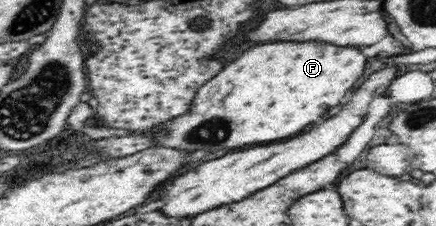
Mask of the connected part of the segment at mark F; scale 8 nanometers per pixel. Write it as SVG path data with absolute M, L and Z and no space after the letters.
M323 43L257 44L227 63L215 77L198 87L187 111L165 121L163 125L157 125L151 131L145 131L145 136L155 142L153 146L185 150L187 153L197 151L199 160L195 165L211 161L215 155L225 155L219 151L289 139L301 133L313 121L317 123L340 109L345 95L351 92L351 87L361 77L365 62L365 55L358 47L331 47Z

